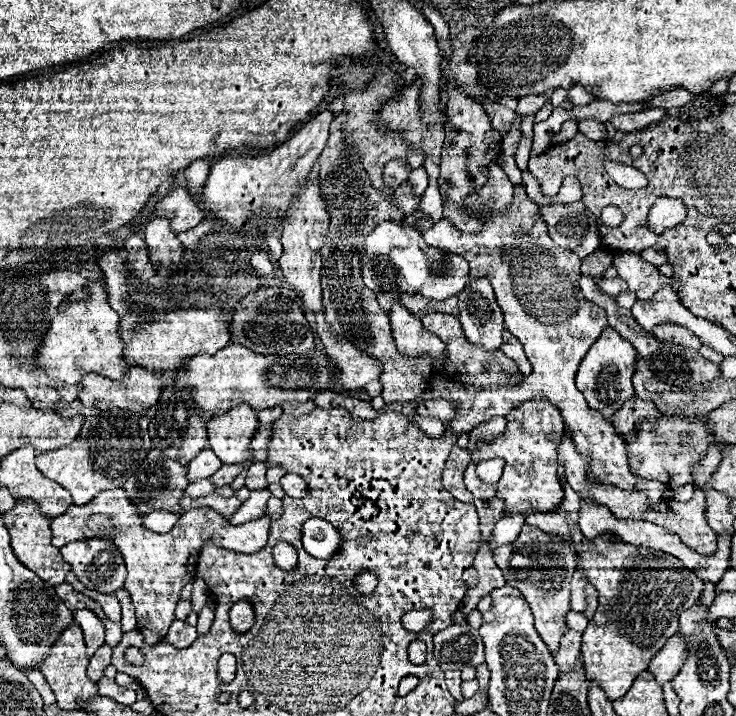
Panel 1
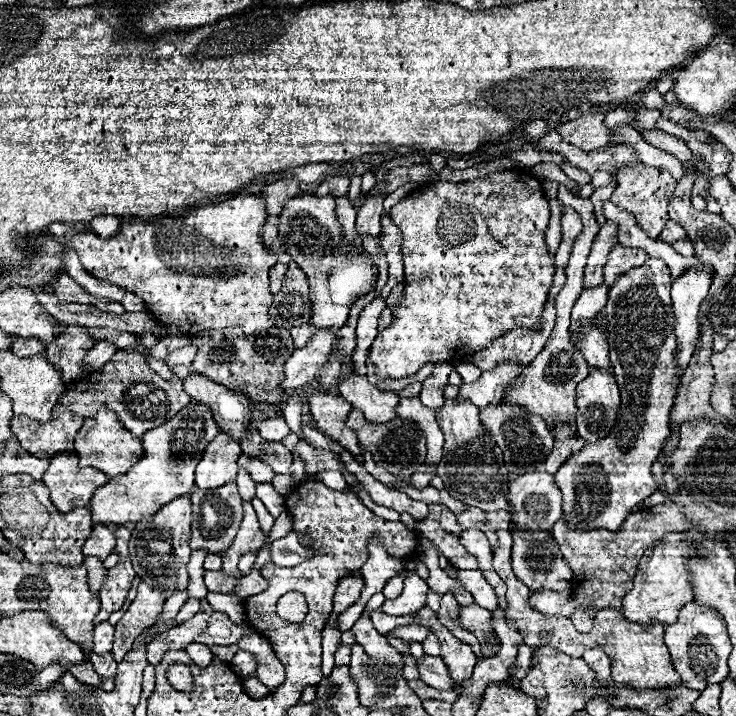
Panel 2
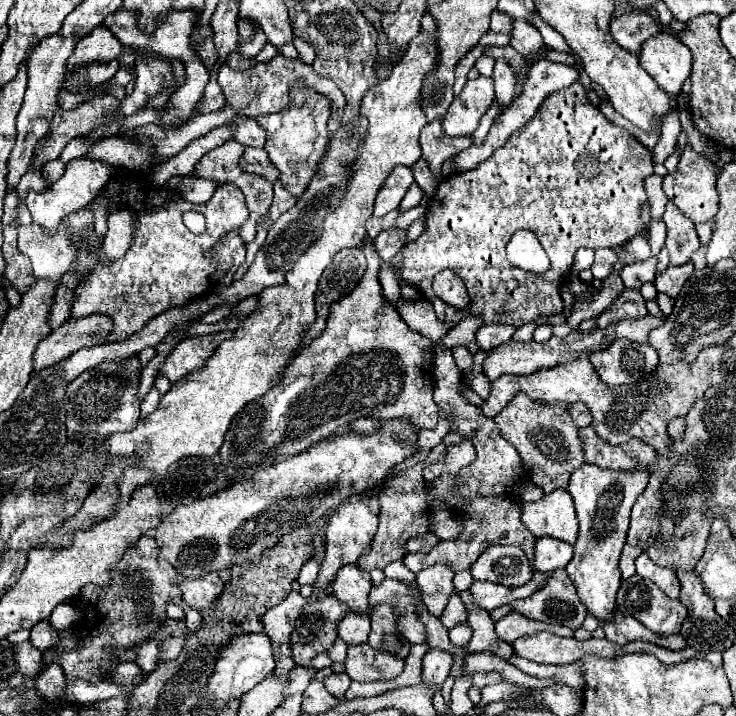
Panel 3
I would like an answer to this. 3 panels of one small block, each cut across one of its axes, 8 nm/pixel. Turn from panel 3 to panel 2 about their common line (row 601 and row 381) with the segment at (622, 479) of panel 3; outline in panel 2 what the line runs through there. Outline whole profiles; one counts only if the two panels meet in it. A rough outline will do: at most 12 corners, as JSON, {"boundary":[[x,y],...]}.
{"boundary":[[590,368],[576,392],[578,434],[608,436],[620,406],[614,374]]}

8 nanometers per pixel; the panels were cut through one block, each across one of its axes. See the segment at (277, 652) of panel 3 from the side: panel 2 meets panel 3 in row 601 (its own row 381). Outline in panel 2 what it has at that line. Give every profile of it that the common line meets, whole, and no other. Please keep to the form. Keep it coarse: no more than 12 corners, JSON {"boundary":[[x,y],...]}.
{"boundary":[[318,330],[284,366],[284,390],[320,376],[336,330]]}

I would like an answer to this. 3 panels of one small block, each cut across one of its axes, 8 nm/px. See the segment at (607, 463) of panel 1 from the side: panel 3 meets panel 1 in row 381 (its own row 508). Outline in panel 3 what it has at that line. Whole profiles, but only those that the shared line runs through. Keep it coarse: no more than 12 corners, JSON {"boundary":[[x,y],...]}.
{"boundary":[[555,490],[524,504],[522,522],[536,538],[574,544],[572,496]]}

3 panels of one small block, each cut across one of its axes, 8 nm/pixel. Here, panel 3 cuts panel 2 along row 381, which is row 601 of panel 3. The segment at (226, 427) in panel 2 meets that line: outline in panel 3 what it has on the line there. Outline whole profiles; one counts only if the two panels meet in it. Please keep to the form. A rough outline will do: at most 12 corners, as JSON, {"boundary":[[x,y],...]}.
{"boundary":[[216,572],[182,578],[188,606],[202,610],[216,600],[224,582]]}

